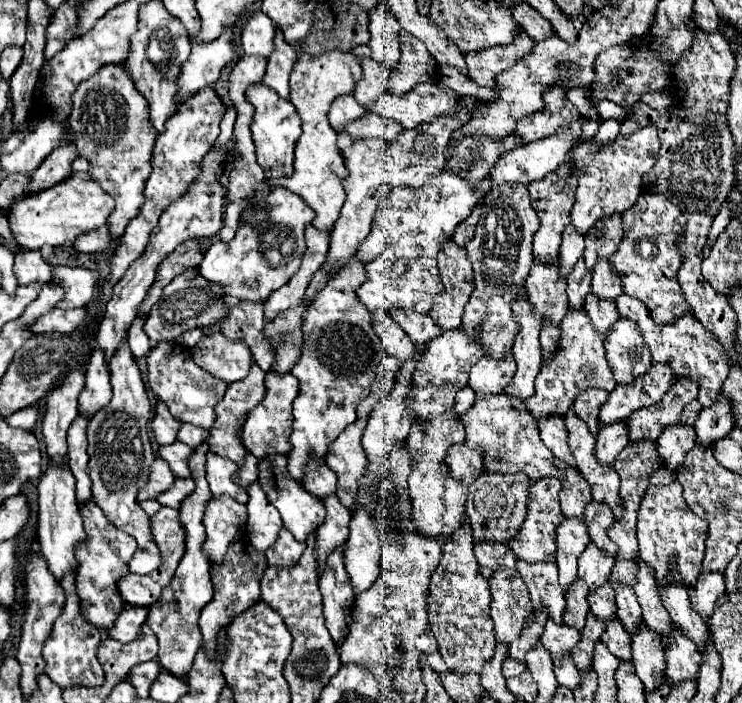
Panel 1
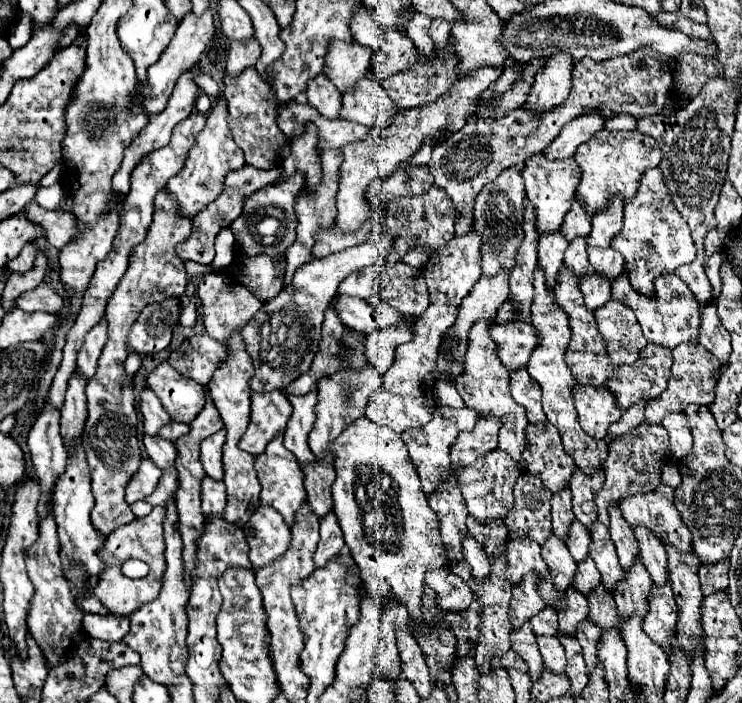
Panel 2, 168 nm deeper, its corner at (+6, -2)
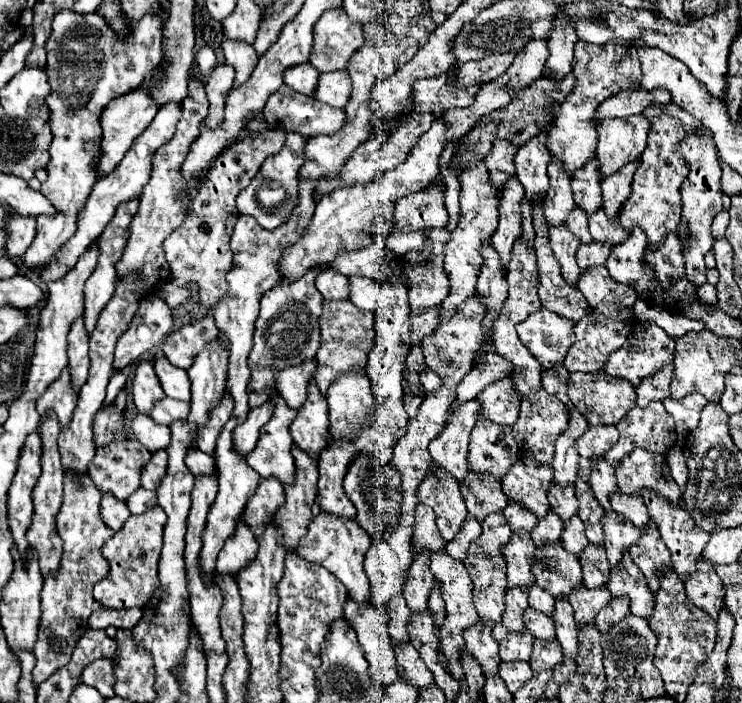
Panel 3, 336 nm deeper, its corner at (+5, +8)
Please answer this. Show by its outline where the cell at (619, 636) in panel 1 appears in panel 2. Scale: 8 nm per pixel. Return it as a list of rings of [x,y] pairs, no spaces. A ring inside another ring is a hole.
[[[599,583],[595,591],[587,595],[587,603],[589,603],[589,617],[595,619],[595,623],[599,623],[601,631],[619,625],[619,615],[617,615],[613,595],[603,583]]]

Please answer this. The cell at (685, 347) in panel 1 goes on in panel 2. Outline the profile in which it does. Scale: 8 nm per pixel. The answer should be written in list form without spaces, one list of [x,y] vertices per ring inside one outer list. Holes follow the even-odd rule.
[[[623,271],[611,283],[611,295],[613,295],[613,299],[627,303],[635,311],[647,341],[659,343],[663,347],[677,347],[679,343],[695,343],[697,335],[699,335],[699,311],[701,311],[701,305],[695,299],[695,295],[689,291],[689,287],[677,275],[661,275],[653,281],[653,285],[655,285],[655,295],[645,297],[631,287],[629,277]]]

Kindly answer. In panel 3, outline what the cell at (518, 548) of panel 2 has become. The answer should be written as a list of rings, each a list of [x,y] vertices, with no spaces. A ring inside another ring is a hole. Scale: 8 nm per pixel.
[[[516,501],[508,503],[508,507],[504,509],[504,517],[514,531],[532,531],[536,527],[536,515],[528,513],[528,509],[518,505]]]

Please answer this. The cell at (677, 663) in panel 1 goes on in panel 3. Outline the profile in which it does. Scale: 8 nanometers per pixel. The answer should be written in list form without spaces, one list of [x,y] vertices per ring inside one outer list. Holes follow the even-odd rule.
[[[648,523],[648,529],[642,533],[638,545],[630,549],[630,557],[648,579],[650,591],[656,593],[654,589],[660,585],[660,579],[656,573],[670,563],[670,553],[664,541],[660,541],[660,533],[654,523]]]

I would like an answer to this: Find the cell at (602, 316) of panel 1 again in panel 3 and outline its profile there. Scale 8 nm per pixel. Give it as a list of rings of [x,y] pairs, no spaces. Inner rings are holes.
[[[606,243],[580,245],[580,249],[576,251],[576,259],[578,259],[580,269],[590,269],[590,267],[596,267],[596,265],[606,265],[610,251],[612,249]]]

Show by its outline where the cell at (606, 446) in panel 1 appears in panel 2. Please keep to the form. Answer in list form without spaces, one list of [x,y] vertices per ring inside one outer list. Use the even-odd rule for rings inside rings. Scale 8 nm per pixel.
[[[647,401],[635,403],[635,407],[629,407],[629,411],[625,411],[623,417],[621,417],[615,425],[611,425],[607,439],[613,439],[615,435],[621,435],[623,431],[631,431],[631,429],[635,429],[639,423],[643,423],[643,419],[645,419],[645,403],[647,403]]]

